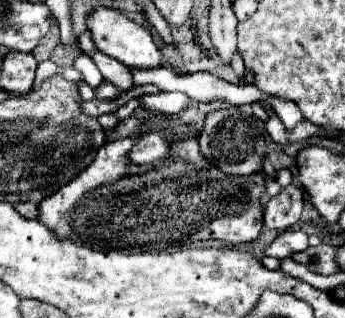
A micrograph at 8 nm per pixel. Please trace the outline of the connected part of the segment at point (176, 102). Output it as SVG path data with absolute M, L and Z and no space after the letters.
M146 93L136 97L138 105L148 111L160 111L160 113L180 113L188 107L190 99L184 93Z

